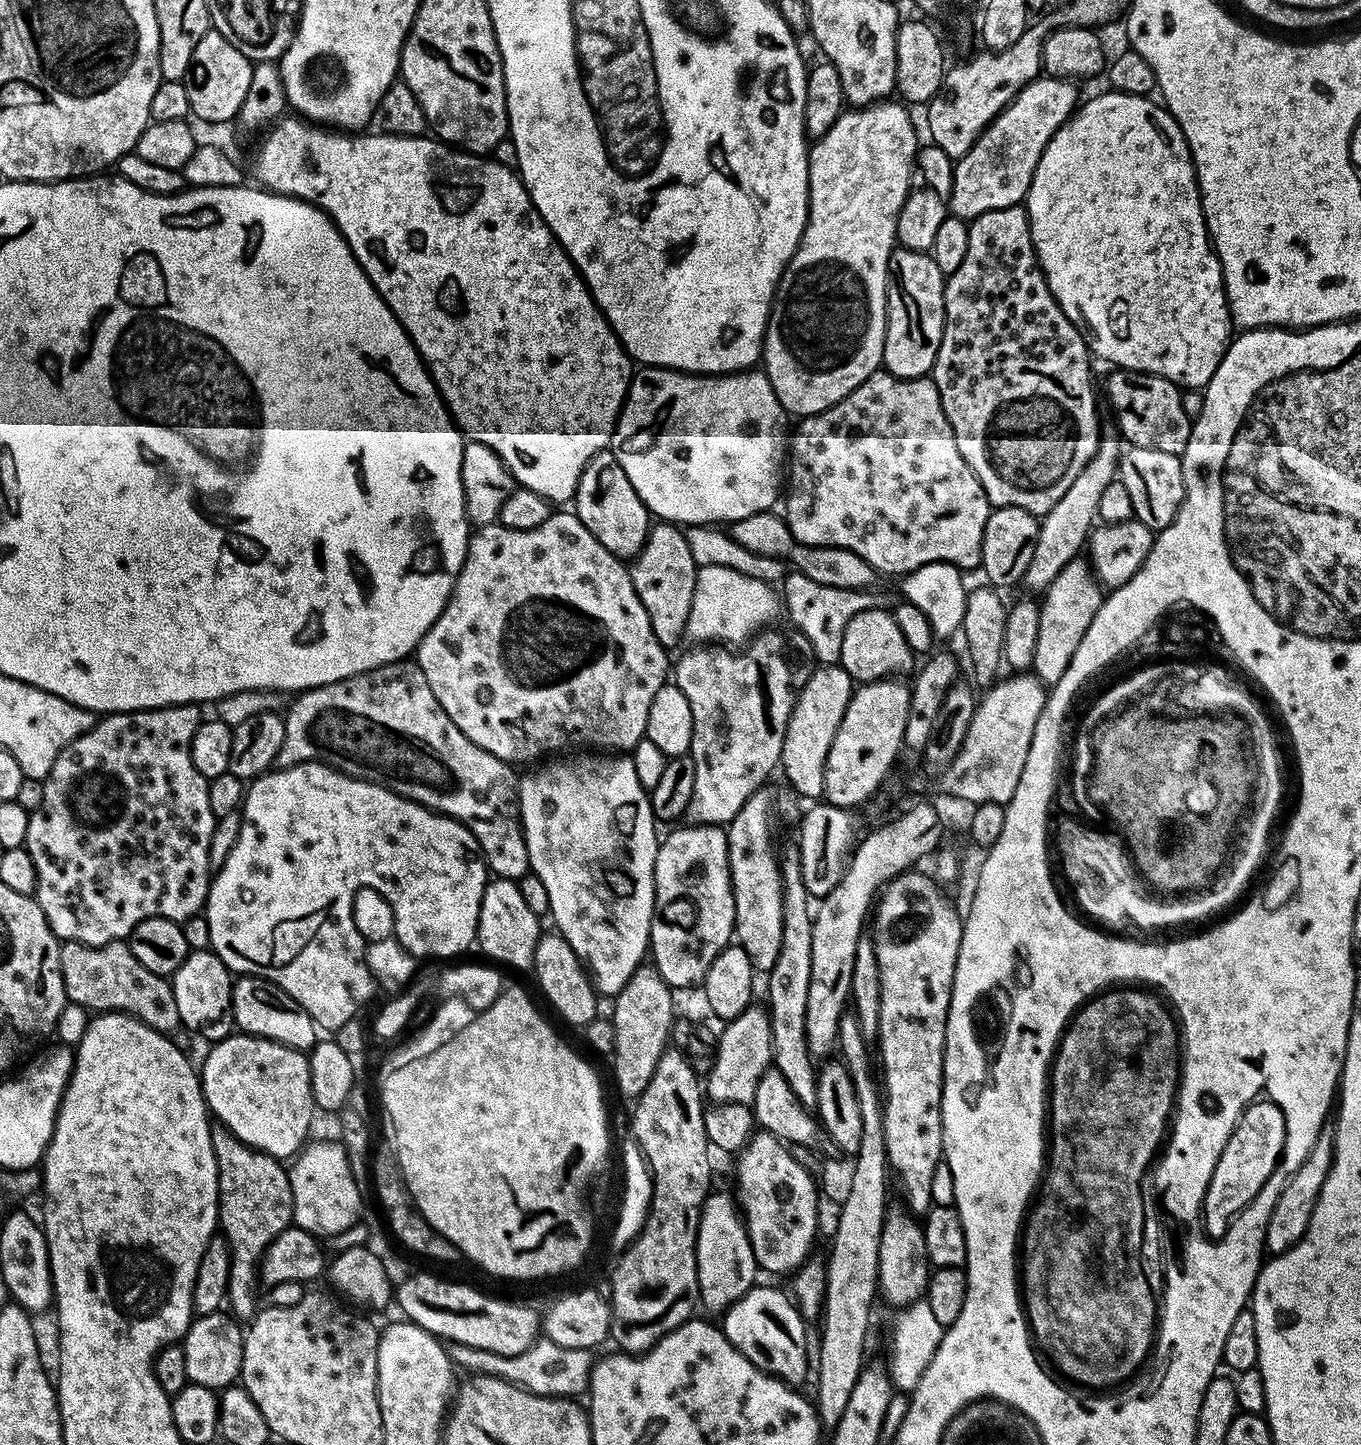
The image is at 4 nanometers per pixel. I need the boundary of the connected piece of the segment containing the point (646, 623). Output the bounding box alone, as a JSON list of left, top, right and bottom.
[414,510,670,766]

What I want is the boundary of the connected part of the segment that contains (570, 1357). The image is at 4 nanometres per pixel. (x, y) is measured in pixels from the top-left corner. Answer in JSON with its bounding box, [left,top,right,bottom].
[447,1338,594,1398]

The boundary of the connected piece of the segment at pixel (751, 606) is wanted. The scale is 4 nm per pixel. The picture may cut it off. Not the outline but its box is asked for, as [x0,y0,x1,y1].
[686,566,782,646]

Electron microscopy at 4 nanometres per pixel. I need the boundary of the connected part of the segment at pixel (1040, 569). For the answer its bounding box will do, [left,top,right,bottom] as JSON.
[1022,431,1122,593]

